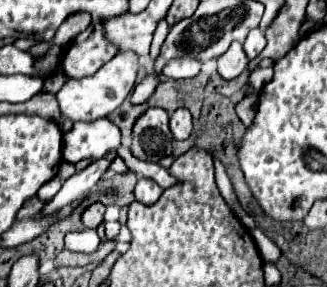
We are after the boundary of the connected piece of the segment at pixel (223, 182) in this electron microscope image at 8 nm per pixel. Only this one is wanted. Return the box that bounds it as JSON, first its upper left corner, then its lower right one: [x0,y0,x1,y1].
[213,158,255,231]

